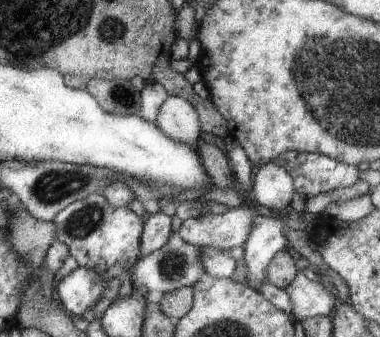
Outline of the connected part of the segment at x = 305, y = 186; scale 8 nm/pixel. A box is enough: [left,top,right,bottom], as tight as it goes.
[272,150,359,198]

